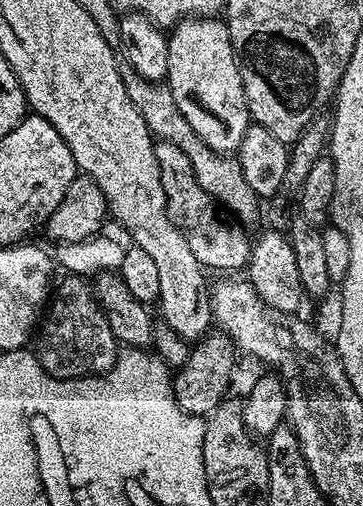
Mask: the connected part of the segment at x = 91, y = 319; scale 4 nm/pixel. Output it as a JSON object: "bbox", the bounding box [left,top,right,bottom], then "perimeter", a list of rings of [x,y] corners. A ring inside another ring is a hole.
{"bbox":[35,275,119,379],"perimeter":[[[81,275],[63,277],[65,278],[61,282],[58,280],[52,290],[51,300],[44,310],[43,320],[35,337],[37,358],[53,377],[72,379],[98,376],[117,362],[119,342],[111,331],[105,310],[97,301],[92,284]]]}

